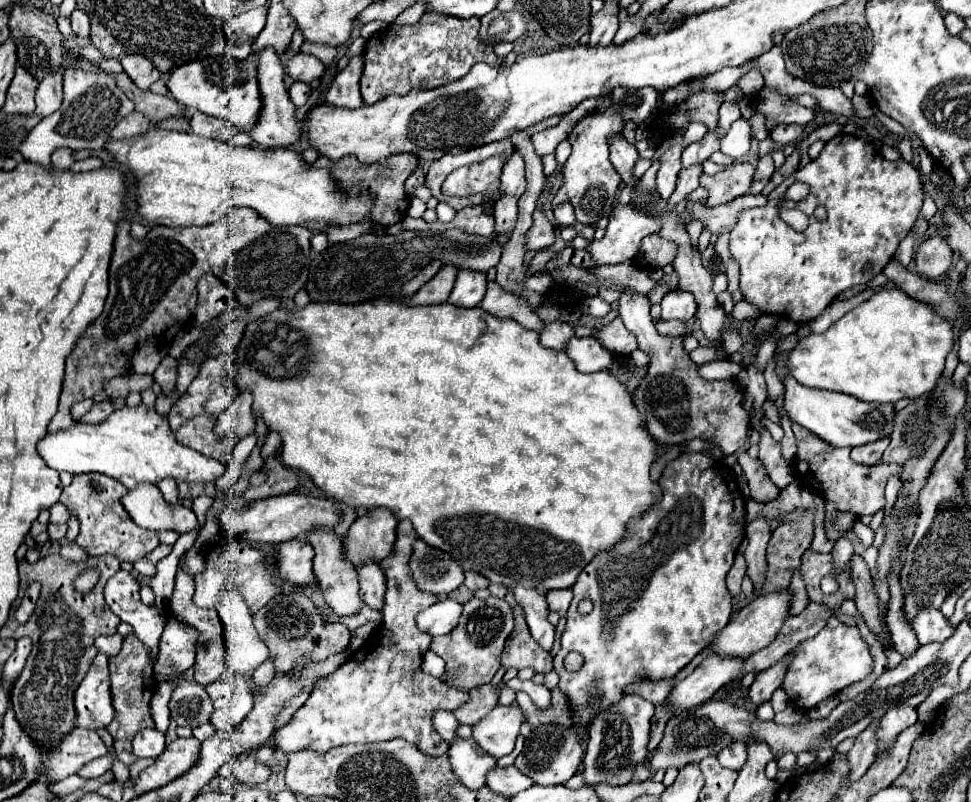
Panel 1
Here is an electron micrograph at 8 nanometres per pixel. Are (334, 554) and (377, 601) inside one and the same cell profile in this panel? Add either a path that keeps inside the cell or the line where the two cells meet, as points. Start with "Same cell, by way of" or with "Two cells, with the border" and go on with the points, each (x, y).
Two cells, with the border (355, 566), (356, 571), (358, 572), (360, 597), (361, 600), (365, 603), (365, 606)

